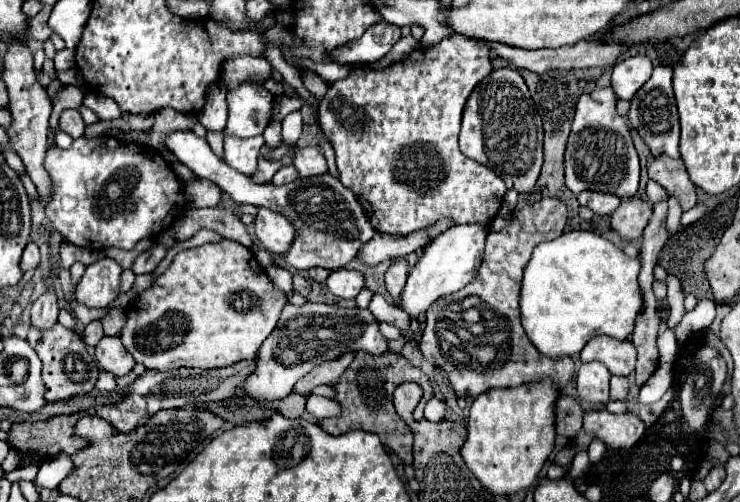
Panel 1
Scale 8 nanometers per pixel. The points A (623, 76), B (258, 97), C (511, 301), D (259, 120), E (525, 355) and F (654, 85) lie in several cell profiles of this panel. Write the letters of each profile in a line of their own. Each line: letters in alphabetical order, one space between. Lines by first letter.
A
B D
C E
F

